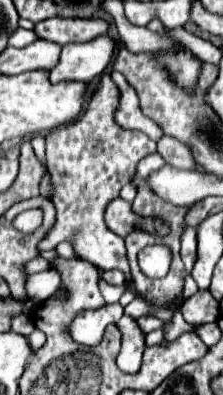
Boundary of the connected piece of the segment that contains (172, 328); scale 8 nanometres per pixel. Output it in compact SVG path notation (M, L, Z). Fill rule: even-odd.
M172 308L174 310L174 318L170 322L166 322L166 340L174 340L176 336L180 336L182 332L188 332L196 329L196 326L188 324L182 314L180 308Z

